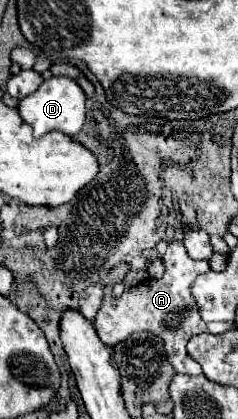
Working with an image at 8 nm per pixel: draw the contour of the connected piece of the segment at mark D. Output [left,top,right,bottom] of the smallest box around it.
[18,77,86,137]

